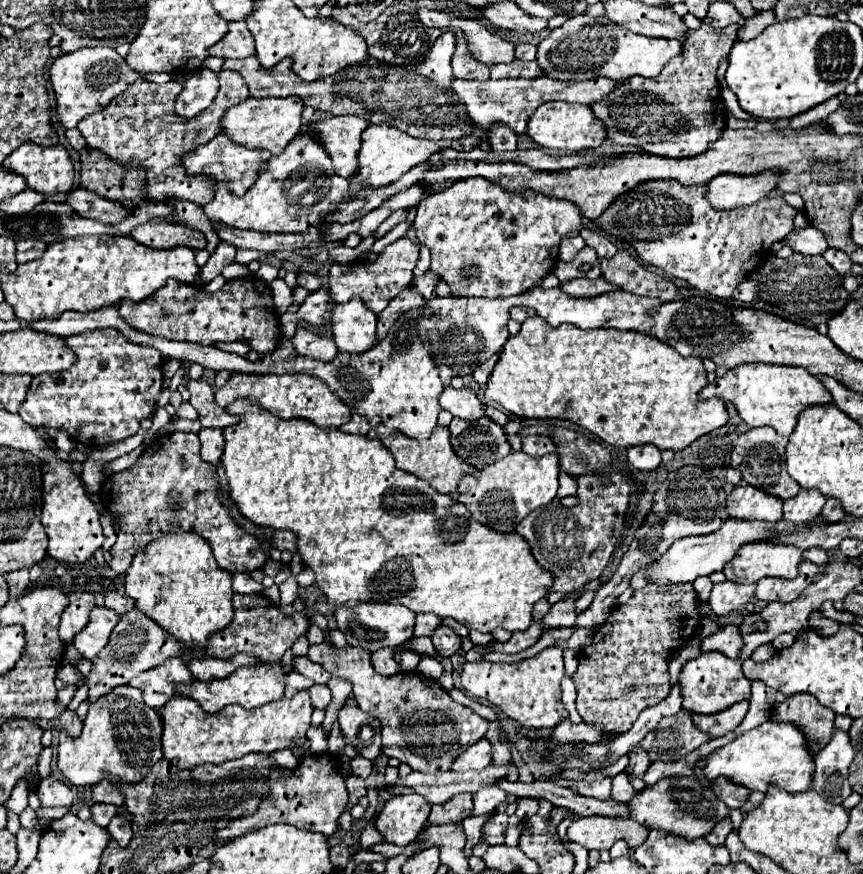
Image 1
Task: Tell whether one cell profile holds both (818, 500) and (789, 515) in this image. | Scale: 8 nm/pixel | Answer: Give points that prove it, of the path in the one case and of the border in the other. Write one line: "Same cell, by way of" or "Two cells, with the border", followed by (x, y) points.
Same cell, by way of (797, 516)

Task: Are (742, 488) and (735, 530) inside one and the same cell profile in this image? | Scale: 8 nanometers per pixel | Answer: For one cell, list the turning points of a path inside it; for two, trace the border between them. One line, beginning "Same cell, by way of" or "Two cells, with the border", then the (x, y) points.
Two cells, with the border (729, 518), (740, 521), (763, 521), (768, 522), (769, 524), (774, 524), (782, 520)

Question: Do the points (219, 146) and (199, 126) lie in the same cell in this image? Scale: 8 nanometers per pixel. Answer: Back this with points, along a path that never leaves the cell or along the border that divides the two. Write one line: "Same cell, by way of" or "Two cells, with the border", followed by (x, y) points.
Two cells, with the border (183, 166), (181, 162), (188, 153), (191, 153), (199, 146), (206, 145), (214, 137), (221, 134)

